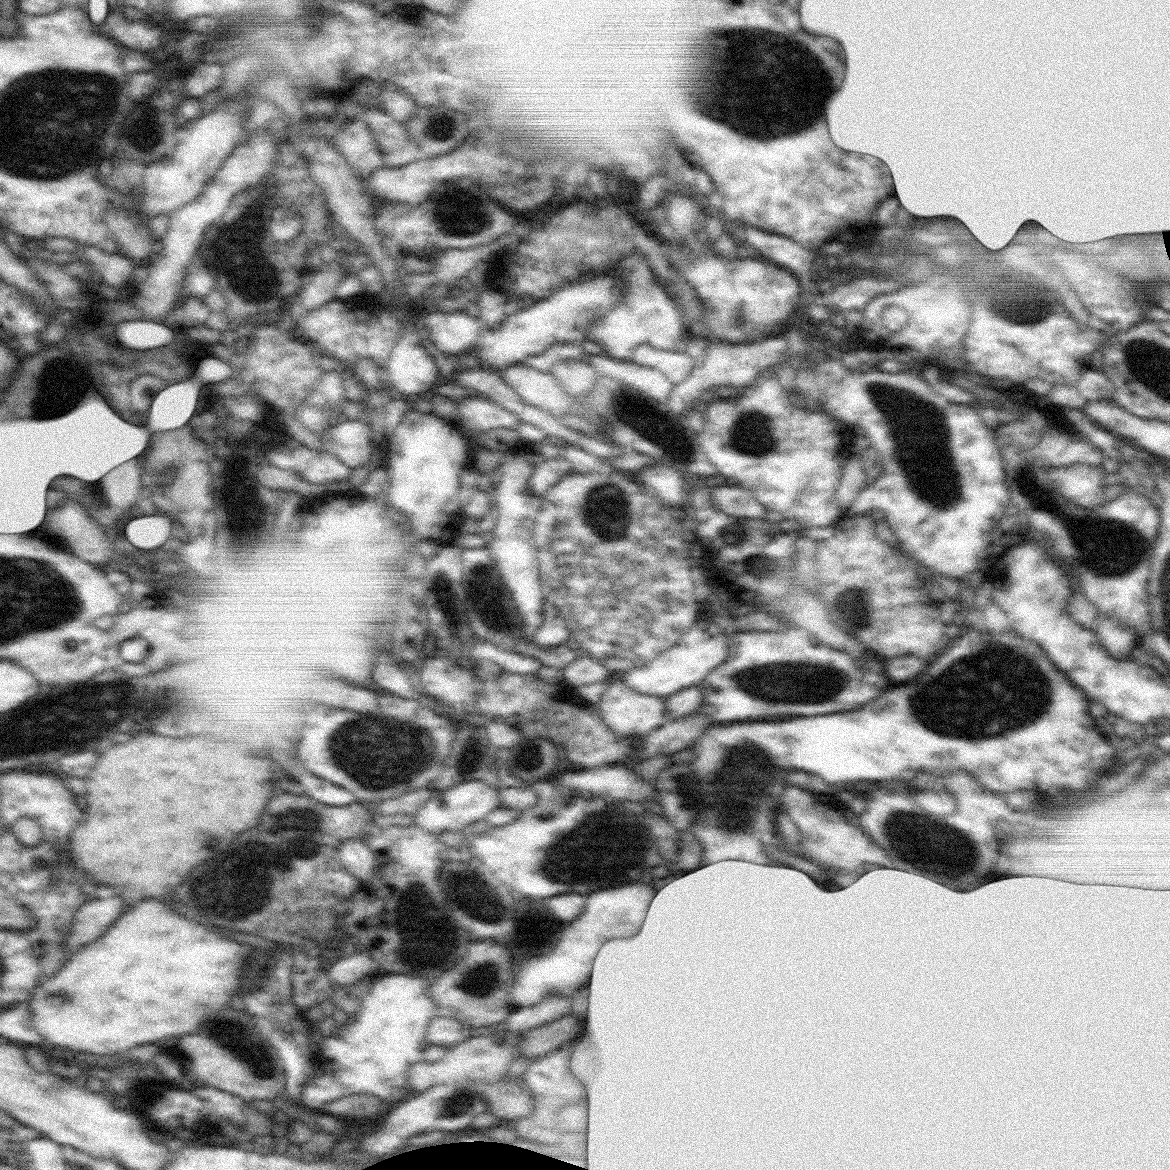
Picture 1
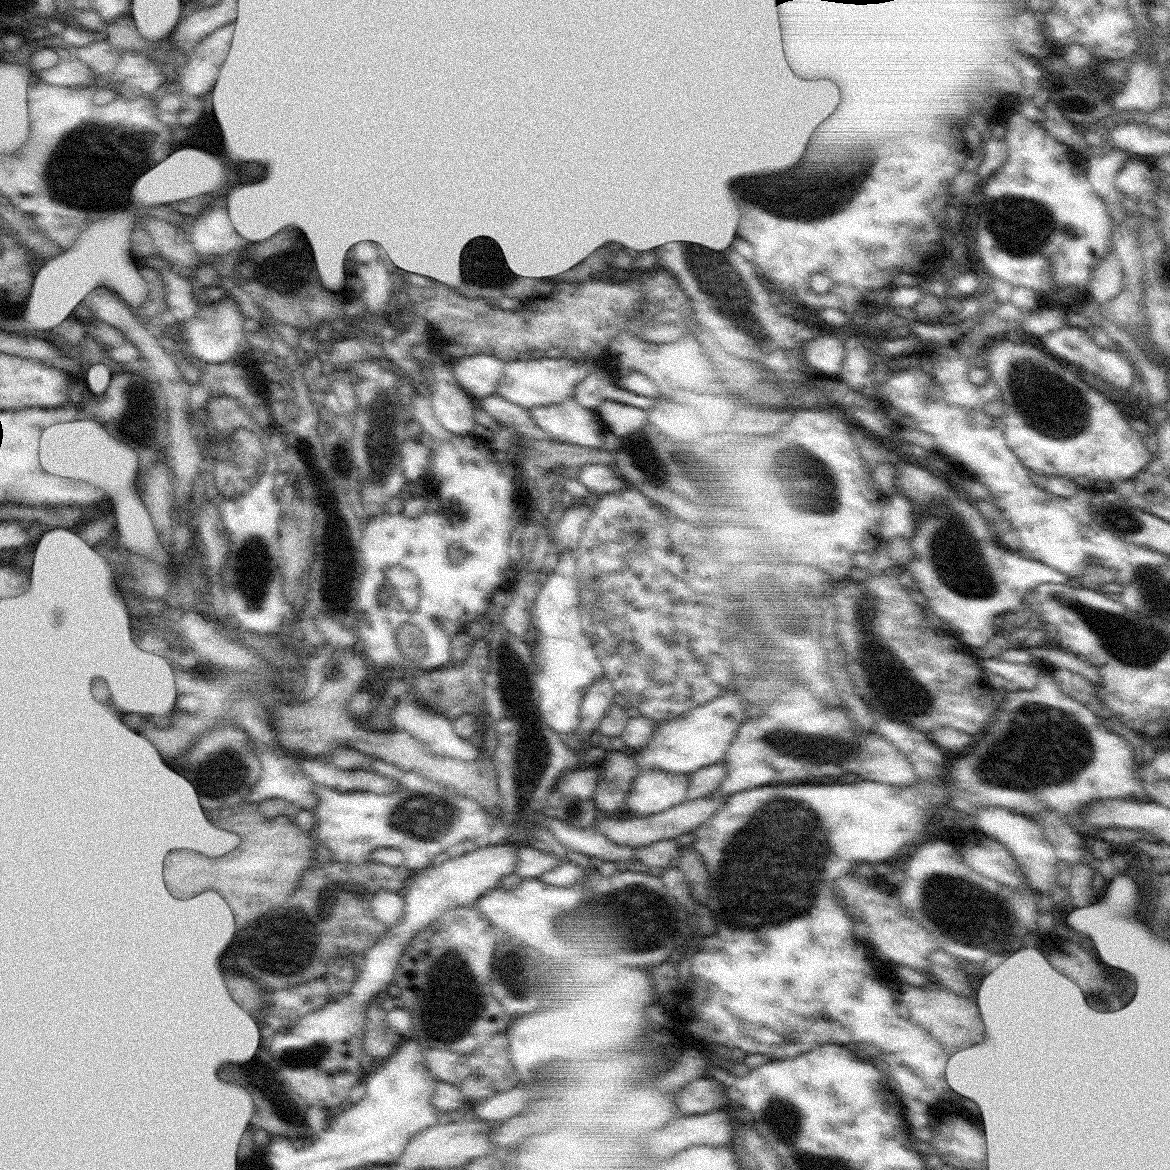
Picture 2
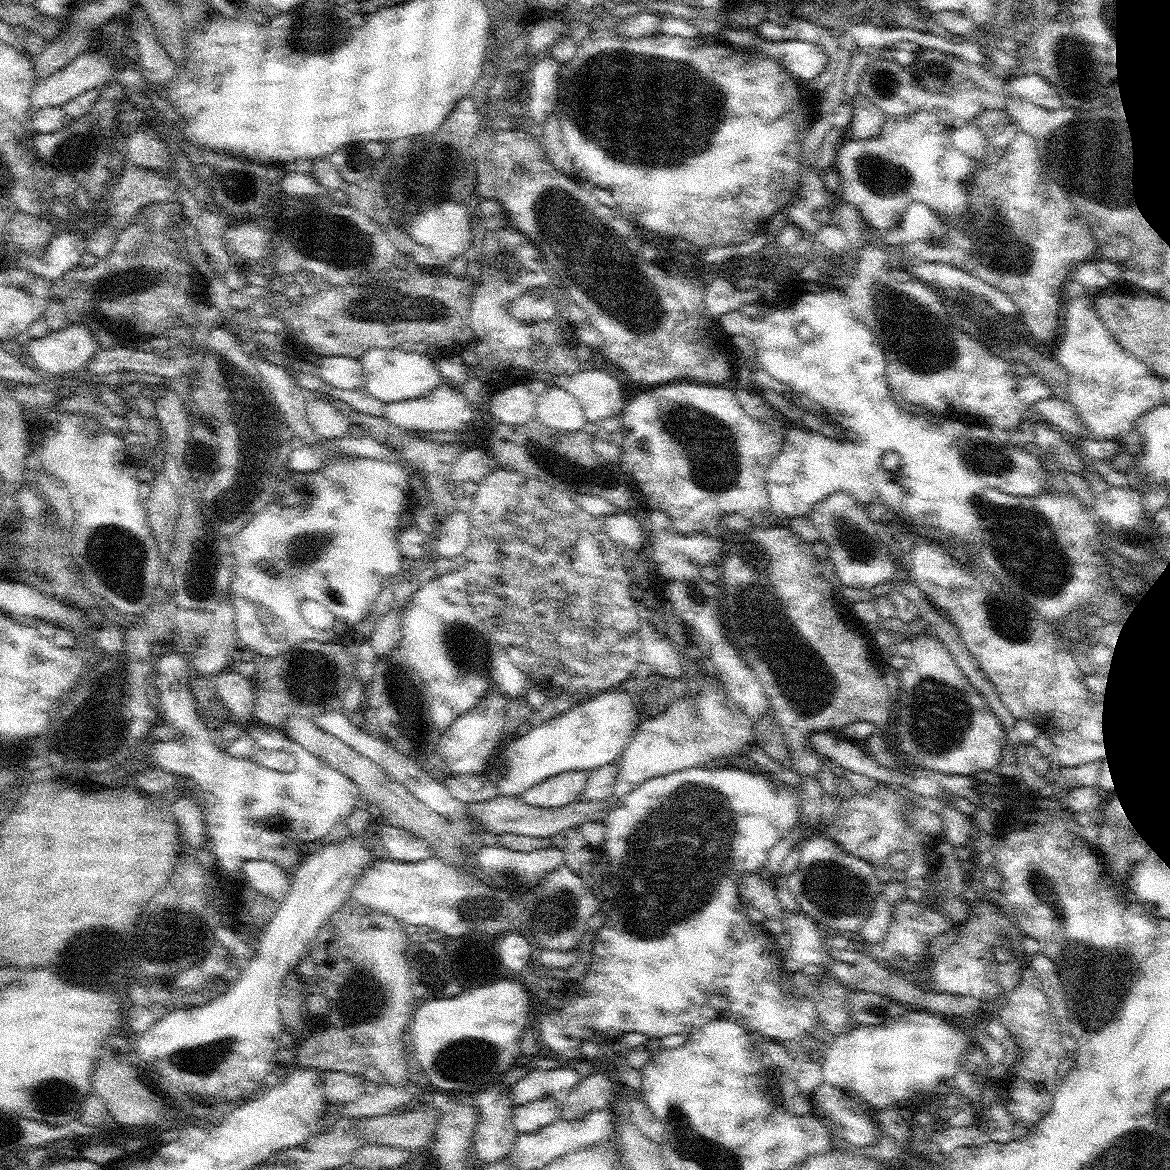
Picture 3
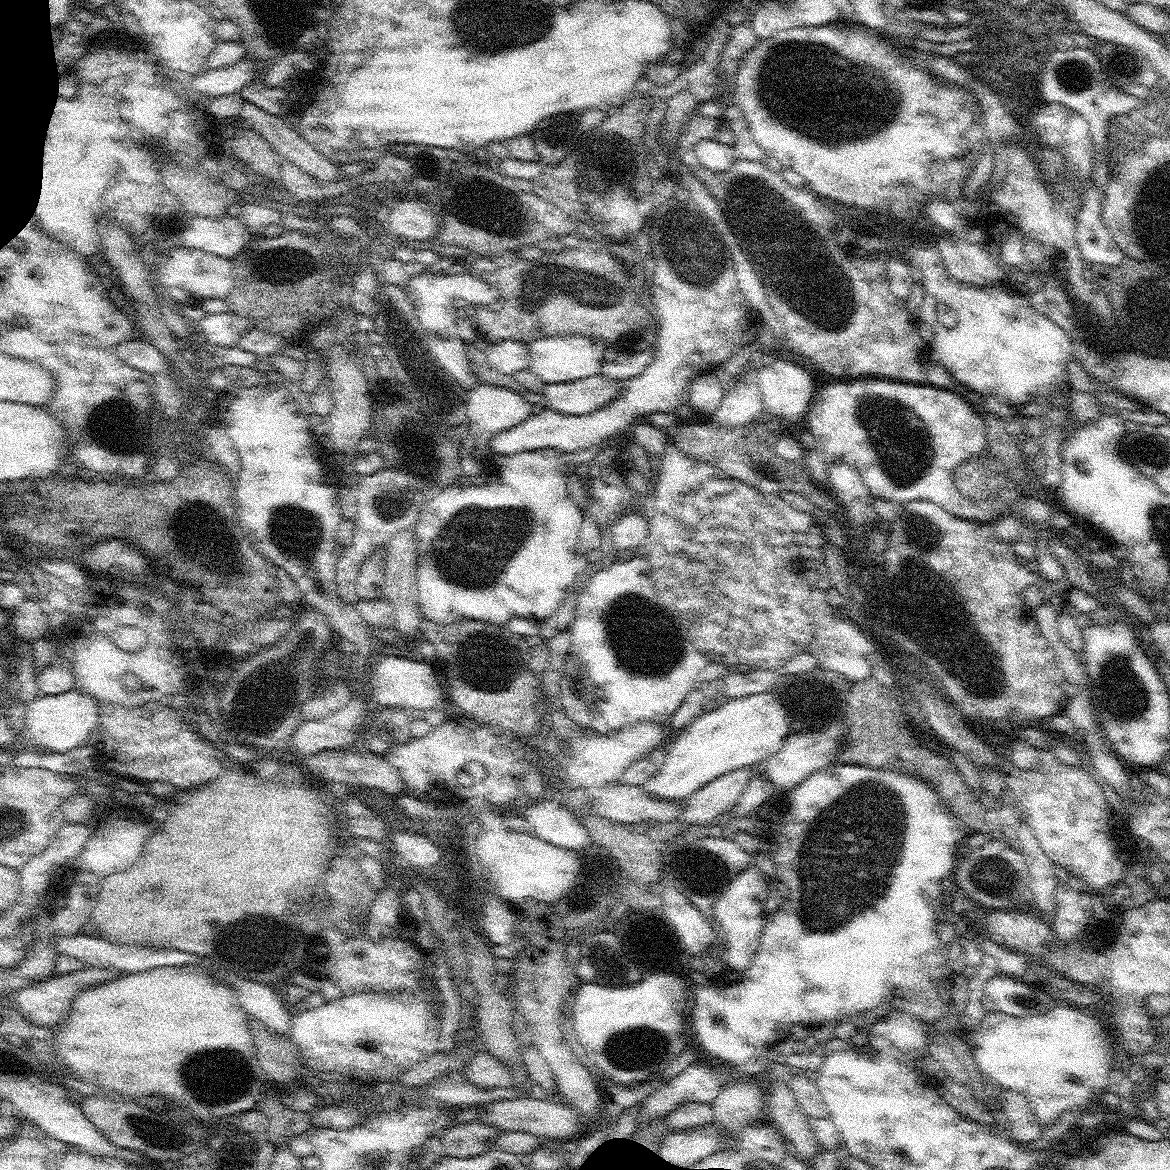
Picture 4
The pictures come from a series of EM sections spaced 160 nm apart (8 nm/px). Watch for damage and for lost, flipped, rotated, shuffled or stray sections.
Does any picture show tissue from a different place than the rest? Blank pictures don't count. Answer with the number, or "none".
none

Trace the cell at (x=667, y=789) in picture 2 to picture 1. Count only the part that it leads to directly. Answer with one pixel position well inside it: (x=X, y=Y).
(x=627, y=711)

